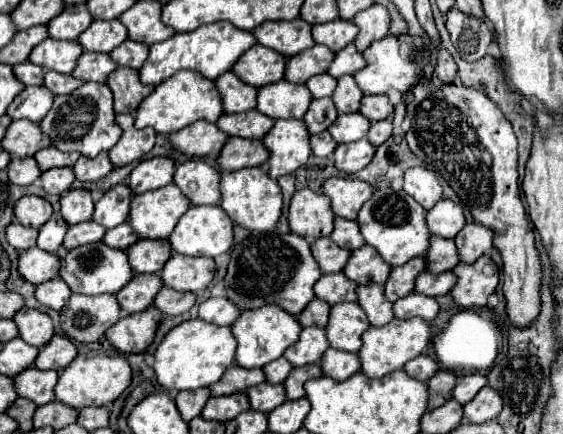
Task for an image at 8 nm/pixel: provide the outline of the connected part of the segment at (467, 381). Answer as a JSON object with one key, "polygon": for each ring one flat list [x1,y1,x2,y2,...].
{"polygon":[[468,374,468,376,460,376,456,386,452,388,452,400,466,404,468,400,472,400,480,388,484,388,488,384,486,376,482,374]]}

